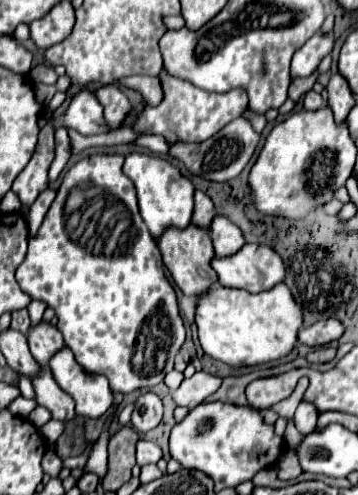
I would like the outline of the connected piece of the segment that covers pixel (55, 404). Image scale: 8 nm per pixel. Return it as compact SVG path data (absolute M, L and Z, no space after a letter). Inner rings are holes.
M41 367L41 375L37 379L33 379L33 387L37 393L37 403L47 407L51 411L53 419L61 419L61 421L75 419L73 399L69 399L69 395L57 387L50 370L47 371L47 368Z

